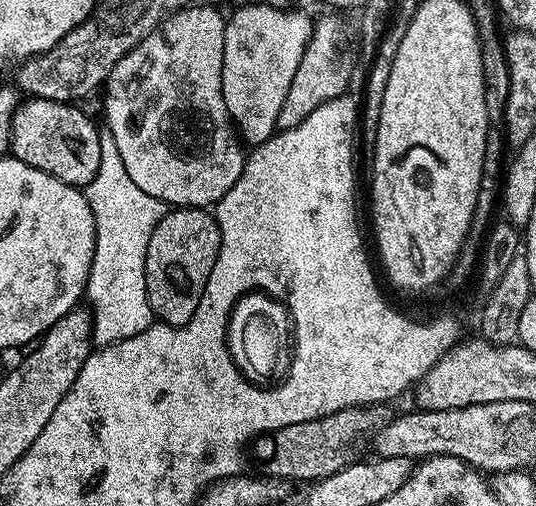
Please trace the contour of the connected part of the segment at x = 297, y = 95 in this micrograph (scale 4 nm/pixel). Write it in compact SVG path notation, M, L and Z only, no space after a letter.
M316 17L312 26L310 43L306 43L306 51L302 53L302 63L298 63L298 72L290 83L290 91L286 91L286 100L282 102L282 111L278 111L277 130L293 129L310 115L310 111L318 111L322 103L335 97L345 96L349 92L348 84L352 81L352 57L348 54L348 33L344 30L344 21L340 17Z

